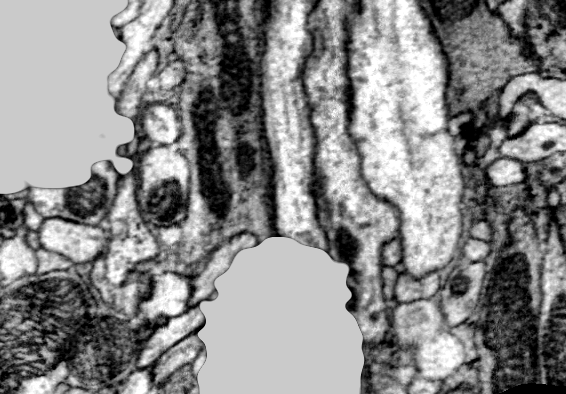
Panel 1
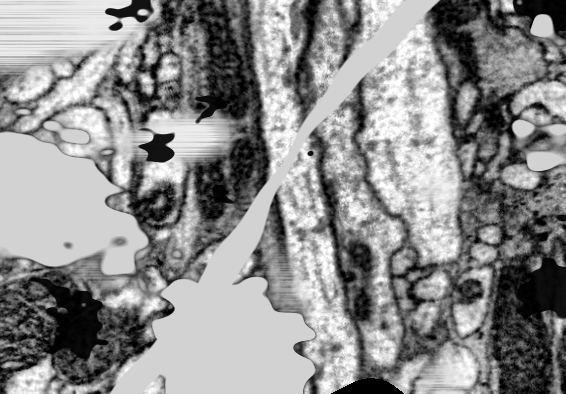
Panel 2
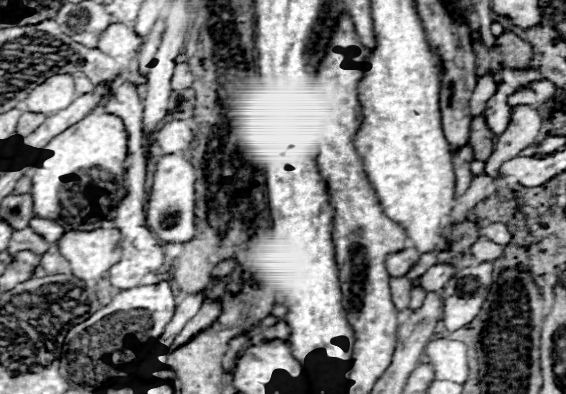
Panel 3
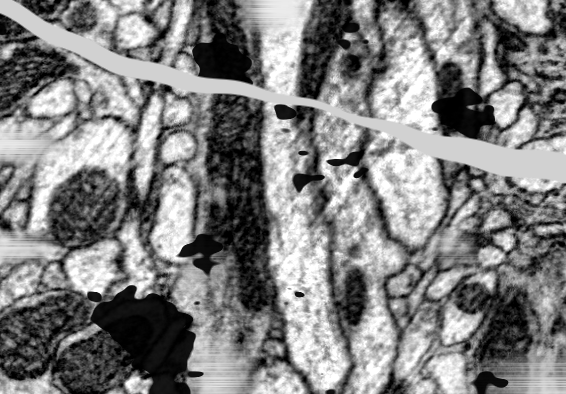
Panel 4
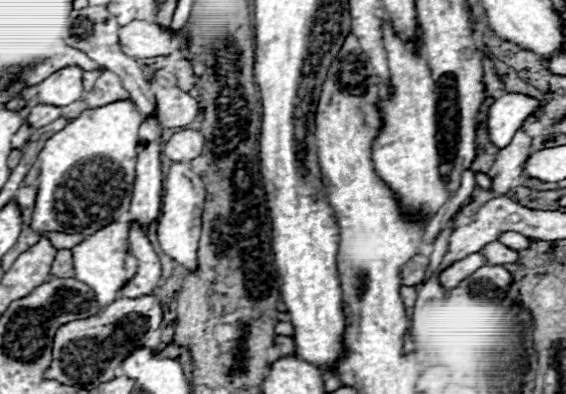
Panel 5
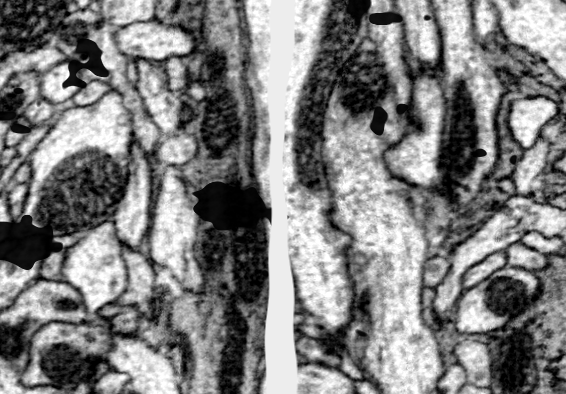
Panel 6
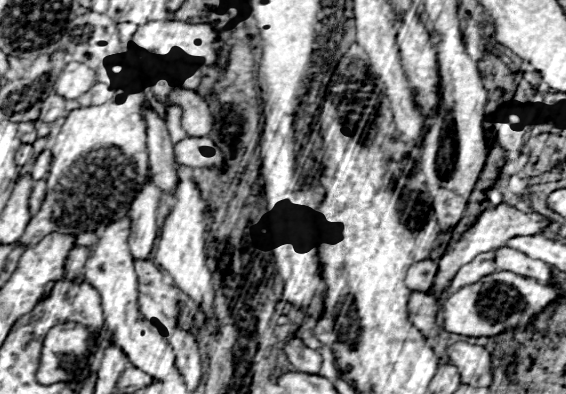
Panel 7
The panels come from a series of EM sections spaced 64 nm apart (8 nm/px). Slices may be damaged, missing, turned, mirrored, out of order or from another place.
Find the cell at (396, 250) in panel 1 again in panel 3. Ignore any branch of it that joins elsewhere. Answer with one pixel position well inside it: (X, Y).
(398, 264)

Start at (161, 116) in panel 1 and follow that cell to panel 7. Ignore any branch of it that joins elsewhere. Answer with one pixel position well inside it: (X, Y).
(191, 152)

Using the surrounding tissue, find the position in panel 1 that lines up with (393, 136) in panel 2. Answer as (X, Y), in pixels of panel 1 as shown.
(386, 131)

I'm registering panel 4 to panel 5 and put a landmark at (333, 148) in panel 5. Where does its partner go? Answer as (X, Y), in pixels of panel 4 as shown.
(331, 153)

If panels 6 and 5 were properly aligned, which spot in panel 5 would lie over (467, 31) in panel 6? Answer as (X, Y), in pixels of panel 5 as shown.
(456, 32)

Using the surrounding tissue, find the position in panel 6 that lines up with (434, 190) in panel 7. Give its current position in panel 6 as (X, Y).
(449, 189)

